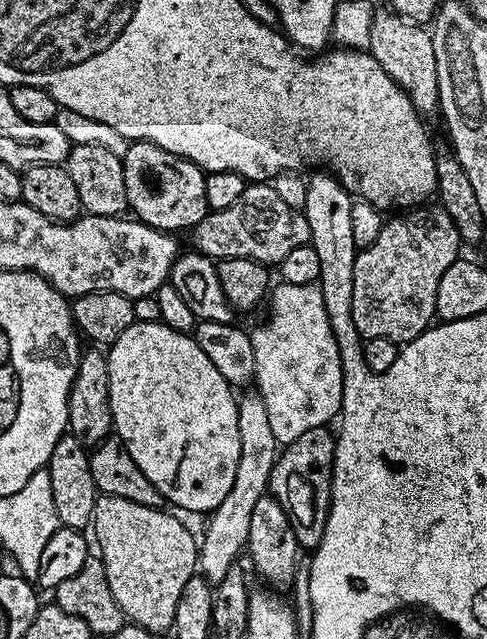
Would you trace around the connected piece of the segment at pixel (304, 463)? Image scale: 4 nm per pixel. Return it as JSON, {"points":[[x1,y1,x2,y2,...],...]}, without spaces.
{"points":[[327,427,309,429,309,433,297,437,297,441,286,444,273,465,269,493,279,502,281,509,285,509,293,525,293,533,297,537,300,548,303,549,314,549,325,533,325,521,331,504,331,470,335,456,335,435,329,432]]}

